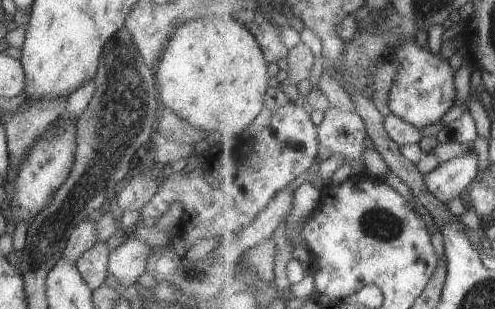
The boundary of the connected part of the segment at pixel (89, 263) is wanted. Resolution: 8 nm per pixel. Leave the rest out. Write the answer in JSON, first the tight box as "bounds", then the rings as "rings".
{"bounds":[75,241,109,292],"rings":[[[97,241],[75,261],[78,273],[91,292],[104,285],[109,251],[106,243]]]}

